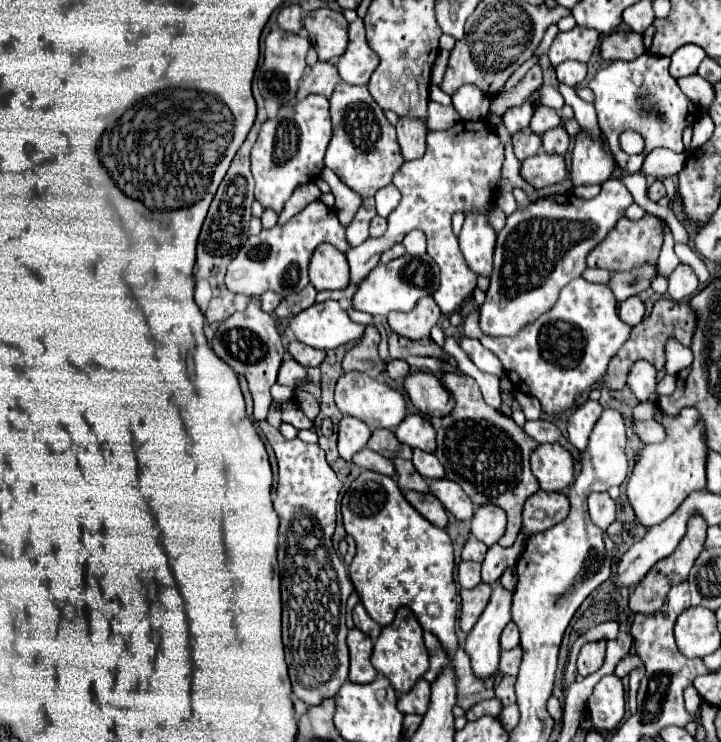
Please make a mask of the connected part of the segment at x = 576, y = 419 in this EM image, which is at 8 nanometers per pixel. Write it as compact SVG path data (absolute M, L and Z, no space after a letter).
M585 401L581 407L577 407L577 411L571 413L569 423L567 423L567 433L569 433L569 441L579 449L585 451L585 445L589 441L589 433L593 431L597 419L601 417L603 407L599 401Z

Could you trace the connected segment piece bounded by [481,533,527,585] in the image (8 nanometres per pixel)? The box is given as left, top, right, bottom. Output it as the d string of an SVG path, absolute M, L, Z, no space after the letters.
M521 533L515 541L515 545L511 547L499 547L499 545L493 545L489 547L487 555L485 555L485 561L483 561L483 569L481 569L481 579L483 583L487 585L493 585L499 581L499 577L503 575L505 569L511 569L517 565L517 559L521 557L523 549L525 549L525 541L527 537Z

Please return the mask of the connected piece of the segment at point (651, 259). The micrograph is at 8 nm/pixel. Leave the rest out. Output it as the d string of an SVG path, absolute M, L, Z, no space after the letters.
M645 215L639 221L629 221L627 217L621 217L613 233L609 233L605 241L589 253L587 267L609 269L609 271L629 271L645 263L655 263L663 245L663 235L665 235L665 221L657 215Z

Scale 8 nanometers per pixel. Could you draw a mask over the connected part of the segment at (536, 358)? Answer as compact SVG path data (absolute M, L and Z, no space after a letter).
M583 277L561 289L559 301L517 337L485 337L479 331L479 309L465 317L465 337L475 337L493 351L513 381L515 389L539 399L547 415L563 415L575 409L581 393L603 383L611 357L629 339L631 327L617 317L617 299L607 285L595 285Z

